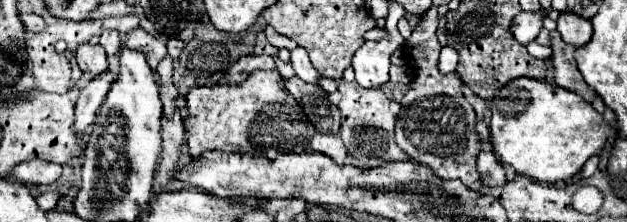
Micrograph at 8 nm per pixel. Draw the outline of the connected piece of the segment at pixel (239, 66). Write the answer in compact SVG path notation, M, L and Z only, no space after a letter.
M245 56L241 60L237 60L231 70L225 76L225 82L229 84L241 84L249 72L253 70L275 70L275 62L271 56Z

